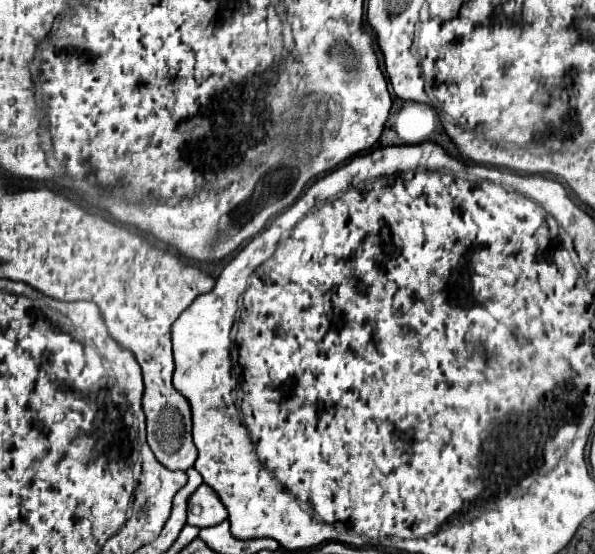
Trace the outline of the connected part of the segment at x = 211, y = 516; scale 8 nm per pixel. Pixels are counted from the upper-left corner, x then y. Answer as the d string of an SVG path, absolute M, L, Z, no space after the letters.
M201 485L189 499L187 523L195 527L213 527L227 519L227 509L209 485Z

